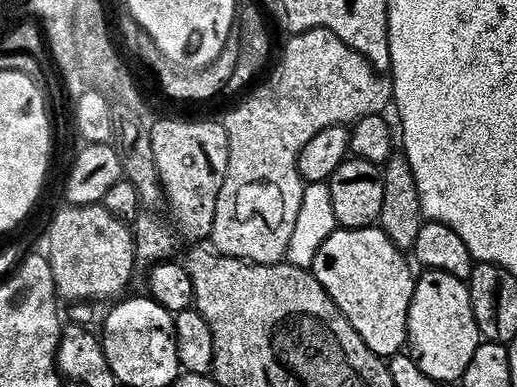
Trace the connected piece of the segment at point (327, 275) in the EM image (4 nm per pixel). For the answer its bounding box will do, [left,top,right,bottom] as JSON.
[313,225,417,361]

